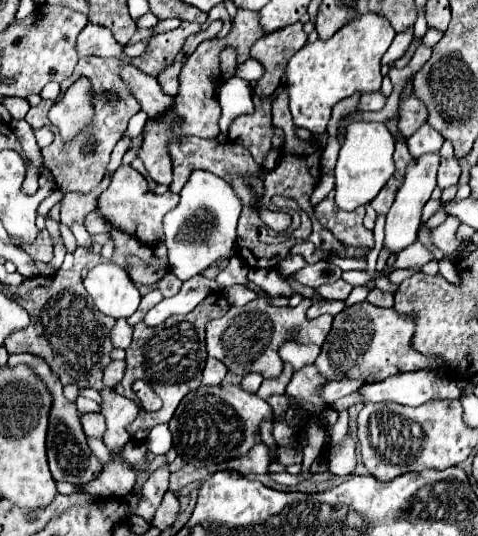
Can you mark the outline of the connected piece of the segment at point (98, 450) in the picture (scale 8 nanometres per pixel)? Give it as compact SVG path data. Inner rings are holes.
M87 438L87 444L89 444L89 448L93 450L93 454L103 462L103 466L109 462L109 448L101 442L101 438Z

